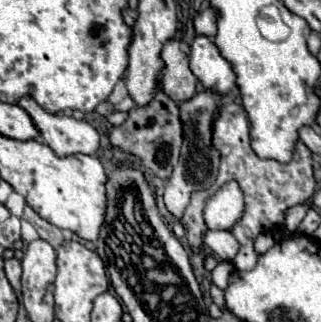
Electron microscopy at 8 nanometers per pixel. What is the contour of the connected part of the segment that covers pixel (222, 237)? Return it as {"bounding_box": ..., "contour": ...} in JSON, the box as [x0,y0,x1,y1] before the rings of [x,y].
{"bounding_box":[203,230,239,260],"contour":[[[207,230],[203,234],[203,244],[209,250],[213,250],[221,260],[233,260],[237,250],[239,250],[239,244],[237,244],[237,240],[231,232],[211,232],[211,230]]]}

